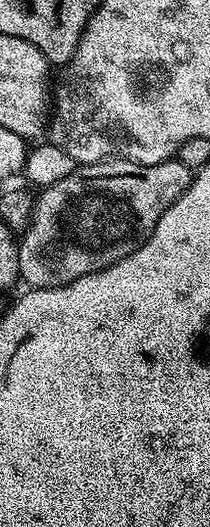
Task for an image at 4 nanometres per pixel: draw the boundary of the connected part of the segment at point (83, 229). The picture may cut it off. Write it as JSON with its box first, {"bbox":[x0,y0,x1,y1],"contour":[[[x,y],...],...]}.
{"bbox":[18,158,193,289],"contour":[[[123,158],[102,160],[98,164],[86,164],[76,167],[62,182],[54,182],[54,186],[39,189],[32,206],[32,217],[28,220],[28,227],[23,229],[19,237],[20,249],[18,250],[18,266],[20,267],[20,279],[29,289],[34,288],[61,288],[78,278],[86,278],[86,274],[94,274],[98,270],[106,270],[111,264],[117,264],[122,258],[129,256],[134,250],[138,250],[141,244],[146,243],[150,233],[158,226],[162,214],[182,198],[182,194],[192,185],[193,169],[187,168],[180,160],[175,158],[163,160],[157,164],[135,164]]]}

